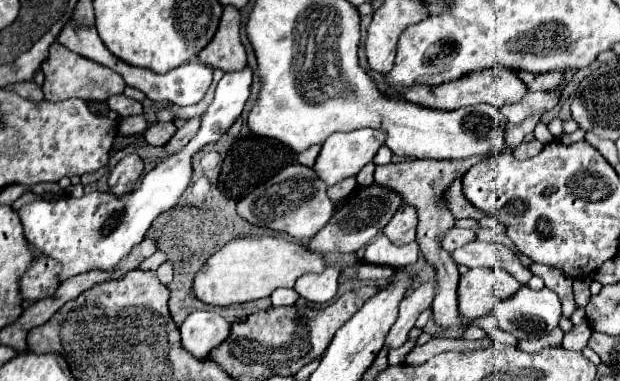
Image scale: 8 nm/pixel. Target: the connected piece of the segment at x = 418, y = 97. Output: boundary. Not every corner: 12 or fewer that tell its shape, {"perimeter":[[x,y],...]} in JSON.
{"perimeter":[[498,66],[440,88],[412,88],[412,104],[448,112],[514,104],[528,92]]}

